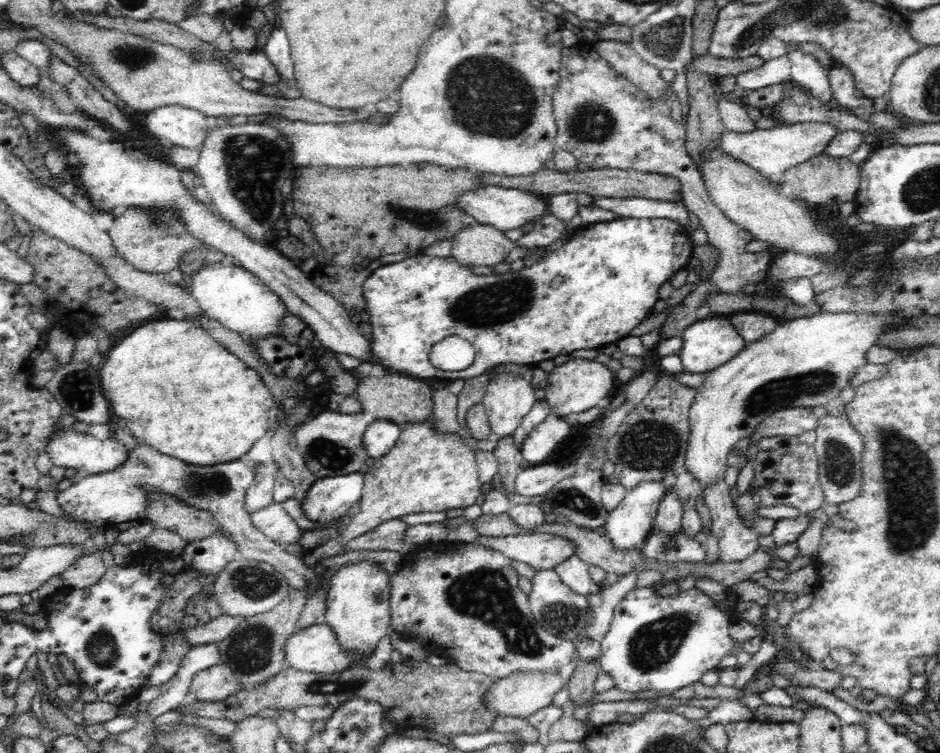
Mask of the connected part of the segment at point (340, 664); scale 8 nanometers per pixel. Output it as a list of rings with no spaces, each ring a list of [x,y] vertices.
[[[313,624],[308,628],[302,628],[294,632],[288,640],[286,640],[286,659],[290,663],[290,667],[302,672],[315,672],[322,674],[332,674],[342,672],[358,664],[362,664],[364,658],[368,658],[369,654],[354,653],[352,649],[346,649],[341,641],[338,640],[336,633],[329,624]]]

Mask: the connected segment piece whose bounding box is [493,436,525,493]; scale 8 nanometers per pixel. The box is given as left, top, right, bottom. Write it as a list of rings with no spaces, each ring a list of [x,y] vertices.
[[[506,436],[505,439],[497,439],[493,454],[499,463],[497,475],[502,478],[502,485],[514,493],[518,472],[525,466],[520,459],[520,449],[516,446],[514,437]]]

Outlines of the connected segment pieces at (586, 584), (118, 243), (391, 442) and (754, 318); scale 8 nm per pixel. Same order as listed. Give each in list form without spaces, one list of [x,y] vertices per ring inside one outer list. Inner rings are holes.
[[[574,554],[553,569],[558,573],[560,580],[571,588],[571,591],[581,596],[587,596],[595,588],[588,573],[588,567],[588,564]]]
[[[126,211],[116,216],[109,230],[113,245],[117,252],[142,272],[158,274],[170,272],[182,263],[182,258],[201,244],[195,236],[183,230],[183,223],[169,211]]]
[[[374,420],[367,425],[363,436],[363,447],[370,458],[386,456],[396,444],[402,426],[389,420]]]
[[[733,313],[728,315],[728,319],[746,344],[760,340],[780,324],[776,318],[760,313]]]

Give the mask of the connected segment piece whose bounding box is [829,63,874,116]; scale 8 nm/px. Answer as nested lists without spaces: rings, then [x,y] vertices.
[[[832,63],[829,70],[829,81],[831,89],[833,90],[834,102],[837,102],[840,109],[844,109],[850,112],[853,116],[859,116],[861,114],[870,114],[874,110],[873,99],[868,97],[857,98],[854,95],[854,75],[850,69],[844,67],[842,63]]]

